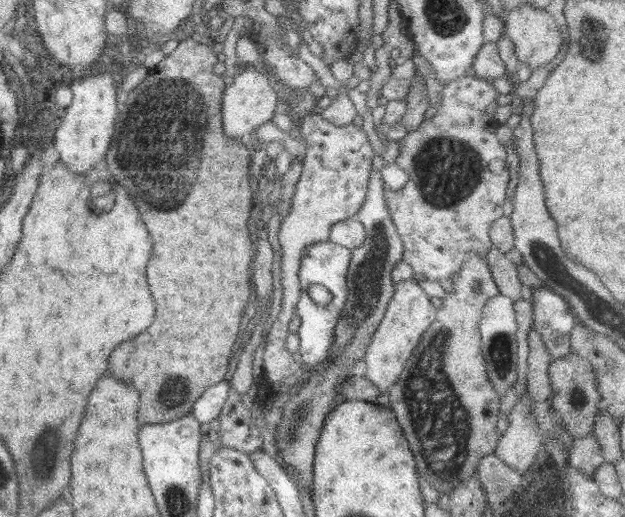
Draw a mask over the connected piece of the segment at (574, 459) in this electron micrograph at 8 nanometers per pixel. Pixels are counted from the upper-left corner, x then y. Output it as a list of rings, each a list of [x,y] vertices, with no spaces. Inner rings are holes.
[[[593,434],[572,441],[568,465],[594,480],[594,474],[605,463],[600,444]]]

